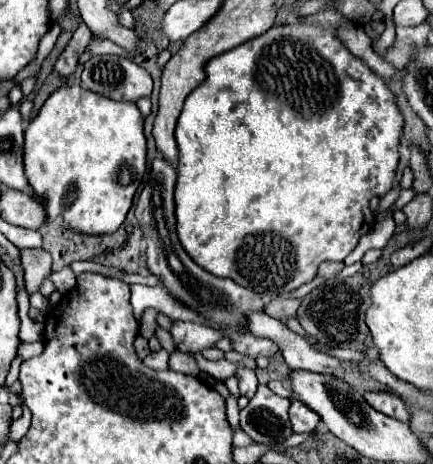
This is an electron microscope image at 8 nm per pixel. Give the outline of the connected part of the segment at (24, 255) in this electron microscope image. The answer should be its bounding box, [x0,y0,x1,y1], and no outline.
[21,248,51,292]

